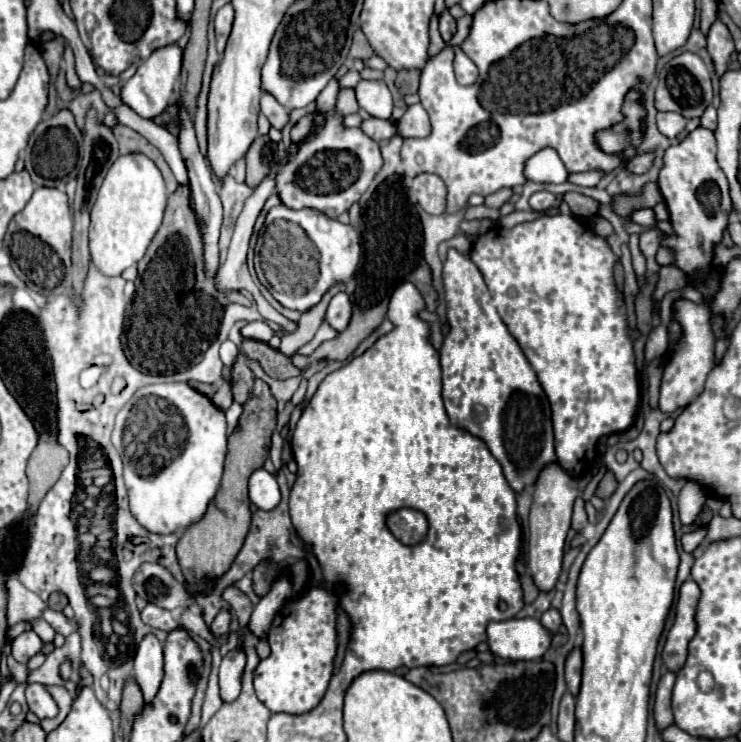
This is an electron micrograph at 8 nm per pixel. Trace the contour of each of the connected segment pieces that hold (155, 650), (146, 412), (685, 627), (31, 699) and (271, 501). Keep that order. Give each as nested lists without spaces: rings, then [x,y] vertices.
[[[146,634],[138,644],[134,658],[134,678],[144,694],[144,702],[150,702],[156,696],[162,676],[162,642],[154,634]]]
[[[186,382],[140,388],[118,412],[112,444],[124,462],[124,480],[134,518],[156,534],[170,534],[200,520],[214,498],[224,458],[226,420],[214,402]]]
[[[688,578],[680,588],[680,596],[678,596],[678,604],[676,604],[676,620],[668,632],[668,638],[666,638],[666,644],[662,650],[662,658],[668,666],[668,670],[672,670],[672,672],[678,672],[680,666],[684,666],[684,662],[686,662],[688,642],[696,634],[698,600],[700,600],[700,588],[692,578]]]
[[[28,684],[26,702],[28,702],[30,712],[34,712],[40,720],[54,718],[58,714],[58,704],[54,702],[52,694],[42,684]]]
[[[264,468],[256,470],[250,476],[250,500],[260,508],[260,510],[272,510],[280,502],[280,490],[274,474],[266,472]]]

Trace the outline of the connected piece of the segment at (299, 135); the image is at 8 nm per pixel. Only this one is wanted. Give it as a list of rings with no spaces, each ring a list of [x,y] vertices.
[[[306,116],[306,118],[302,118],[294,128],[292,128],[292,140],[296,142],[296,140],[302,140],[302,138],[306,138],[306,134],[310,132],[310,126],[312,126],[312,116]]]

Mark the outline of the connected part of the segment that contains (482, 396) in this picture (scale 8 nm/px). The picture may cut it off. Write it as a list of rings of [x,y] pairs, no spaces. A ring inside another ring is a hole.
[[[448,250],[446,262],[442,266],[442,284],[446,300],[446,318],[450,324],[450,332],[444,336],[440,346],[440,366],[444,382],[442,400],[446,406],[446,414],[452,426],[468,430],[472,436],[480,438],[488,446],[492,456],[500,462],[510,488],[520,494],[528,486],[536,484],[540,472],[548,464],[558,464],[550,402],[522,348],[496,312],[496,306],[492,304],[492,296],[478,266],[468,256],[462,256],[456,250]]]

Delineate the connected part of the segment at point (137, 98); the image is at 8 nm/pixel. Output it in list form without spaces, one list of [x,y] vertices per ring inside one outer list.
[[[168,44],[164,48],[158,48],[152,52],[152,56],[148,56],[136,70],[136,74],[124,82],[122,88],[122,102],[128,104],[138,116],[142,118],[154,118],[158,114],[164,112],[164,108],[168,106],[172,92],[174,92],[174,84],[180,78],[180,68],[182,68],[182,48],[178,44]]]

